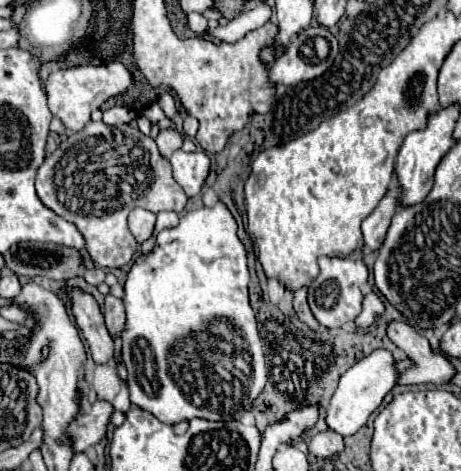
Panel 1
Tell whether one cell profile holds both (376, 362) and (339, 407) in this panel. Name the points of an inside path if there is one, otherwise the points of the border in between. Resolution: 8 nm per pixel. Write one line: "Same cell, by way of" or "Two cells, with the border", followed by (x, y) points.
Same cell, by way of (353, 383)

